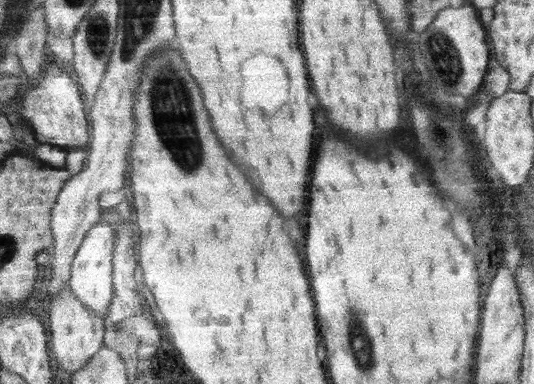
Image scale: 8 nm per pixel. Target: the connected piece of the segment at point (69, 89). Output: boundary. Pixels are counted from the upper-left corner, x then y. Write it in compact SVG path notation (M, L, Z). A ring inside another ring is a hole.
M49 61L37 83L31 83L31 88L22 94L19 104L18 113L26 121L36 141L68 150L88 148L87 143L91 141L92 135L89 135L85 103L77 81L69 77L62 66L58 67Z

